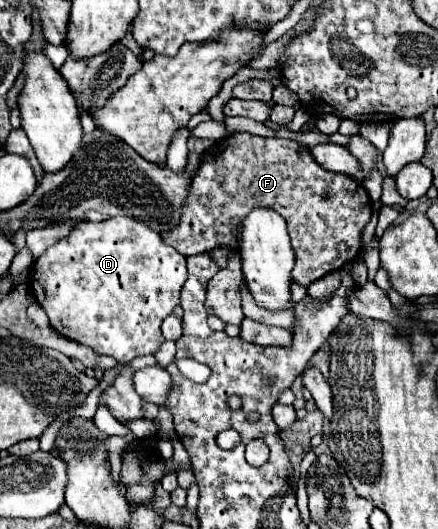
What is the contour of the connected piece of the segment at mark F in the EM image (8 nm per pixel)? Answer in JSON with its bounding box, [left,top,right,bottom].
[160,133,372,287]

